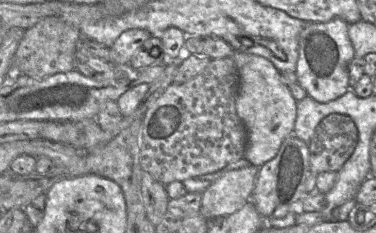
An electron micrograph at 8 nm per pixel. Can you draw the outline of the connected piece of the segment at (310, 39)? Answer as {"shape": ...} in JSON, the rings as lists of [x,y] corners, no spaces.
{"shape":[[[334,19],[325,23],[308,23],[299,36],[297,82],[315,101],[334,101],[350,90],[348,66],[354,58],[355,52],[345,21]]]}

